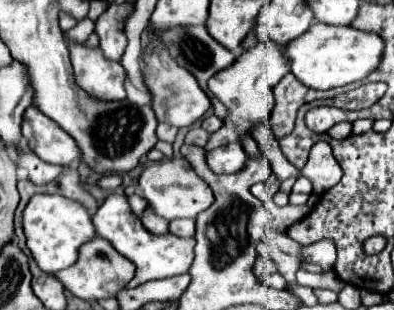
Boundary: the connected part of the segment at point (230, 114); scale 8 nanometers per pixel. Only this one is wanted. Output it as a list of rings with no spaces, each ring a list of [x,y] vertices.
[[[259,41],[253,49],[245,51],[239,57],[239,69],[235,69],[235,79],[225,79],[225,85],[221,85],[221,73],[213,75],[213,79],[209,81],[209,91],[227,107],[227,117],[223,127],[211,135],[205,149],[240,142],[240,138],[251,135],[251,131],[261,121],[267,121],[273,111],[273,89],[279,83],[279,79],[287,73],[289,71],[285,69],[283,51],[277,49],[273,43]]]

